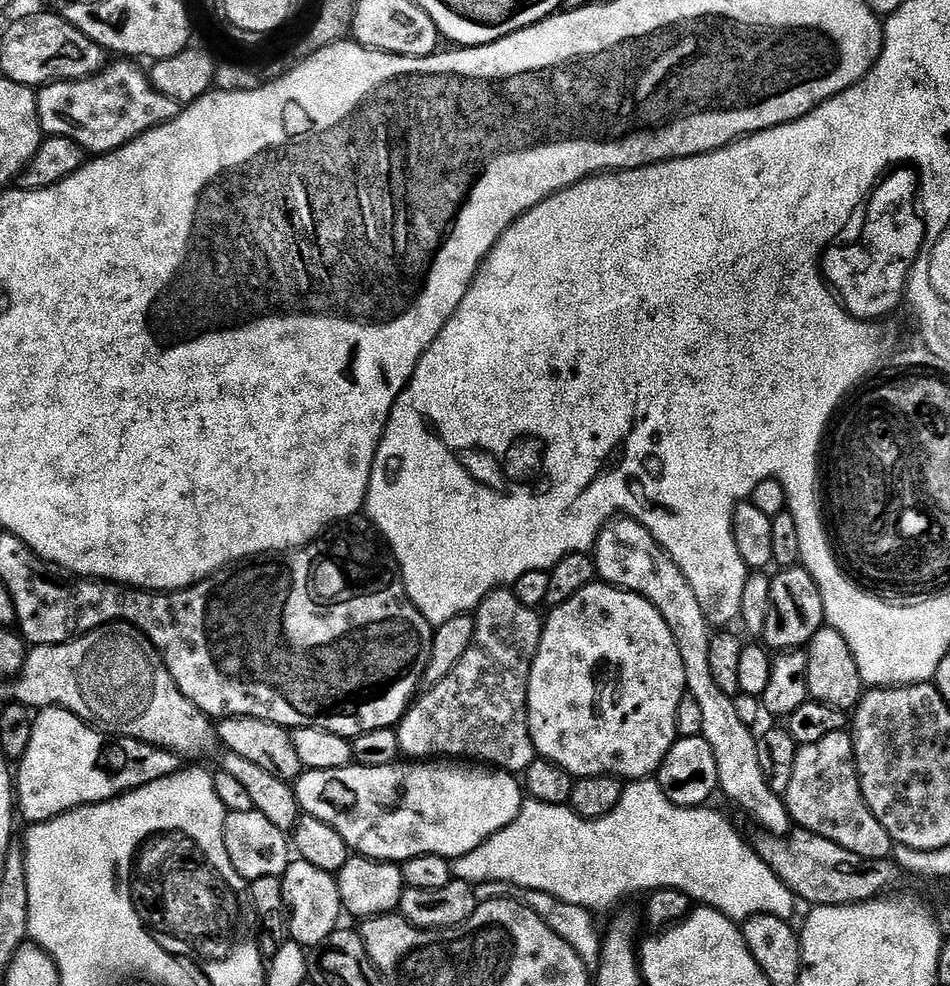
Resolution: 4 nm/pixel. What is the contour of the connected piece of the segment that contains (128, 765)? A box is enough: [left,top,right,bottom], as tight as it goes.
[14,708,182,824]

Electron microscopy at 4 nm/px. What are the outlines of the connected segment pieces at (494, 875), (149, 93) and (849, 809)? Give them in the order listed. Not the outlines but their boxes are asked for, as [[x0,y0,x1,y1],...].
[[451,778,679,910],[39,58,182,154],[782,731,894,860]]

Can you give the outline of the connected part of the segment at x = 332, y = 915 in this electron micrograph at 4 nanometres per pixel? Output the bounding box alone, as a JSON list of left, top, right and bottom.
[282,858,342,950]

